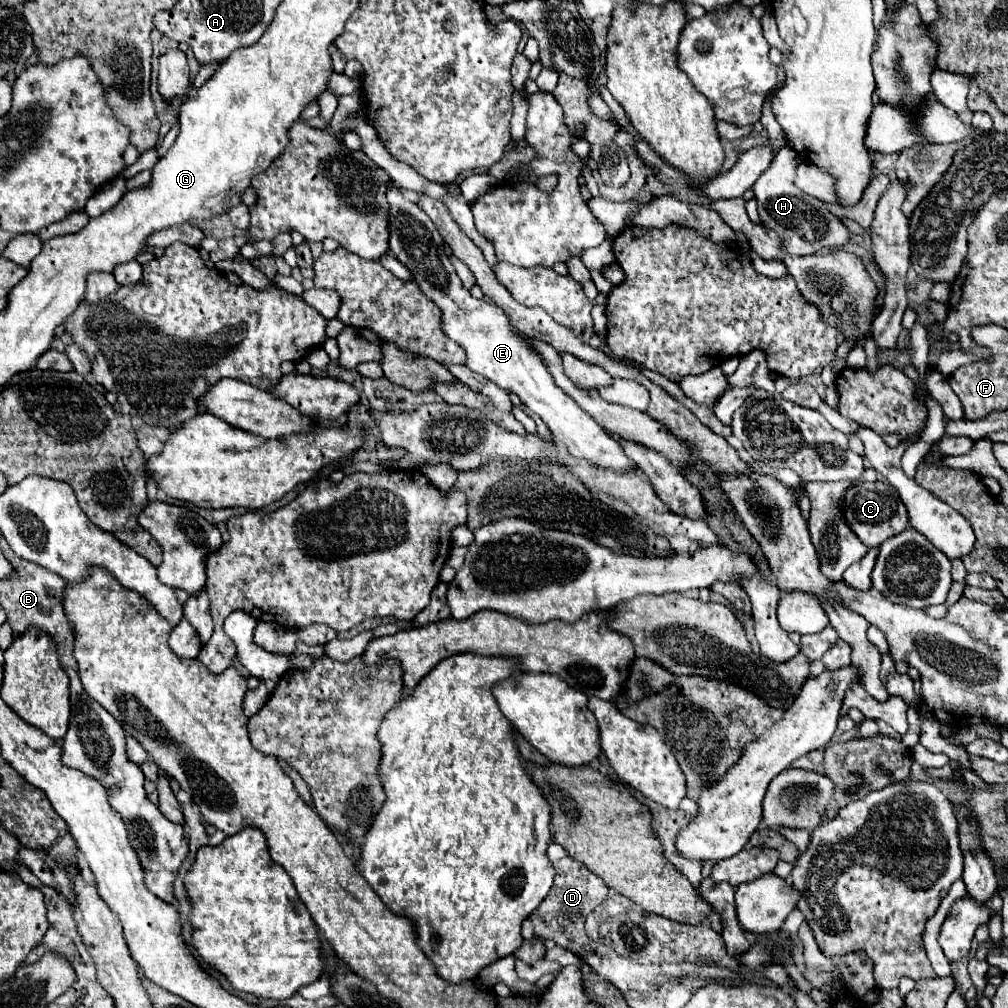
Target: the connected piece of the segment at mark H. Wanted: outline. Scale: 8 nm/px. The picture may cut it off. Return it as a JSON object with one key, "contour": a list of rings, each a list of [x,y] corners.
{"contour":[[[790,147],[780,149],[776,159],[772,161],[772,167],[768,167],[768,171],[764,171],[764,175],[760,175],[760,179],[754,183],[754,195],[758,199],[758,213],[762,225],[776,231],[782,249],[792,255],[812,255],[828,247],[848,243],[850,233],[844,223],[836,215],[832,215],[822,201],[802,193],[794,185],[798,167],[796,159],[798,155]]]}

